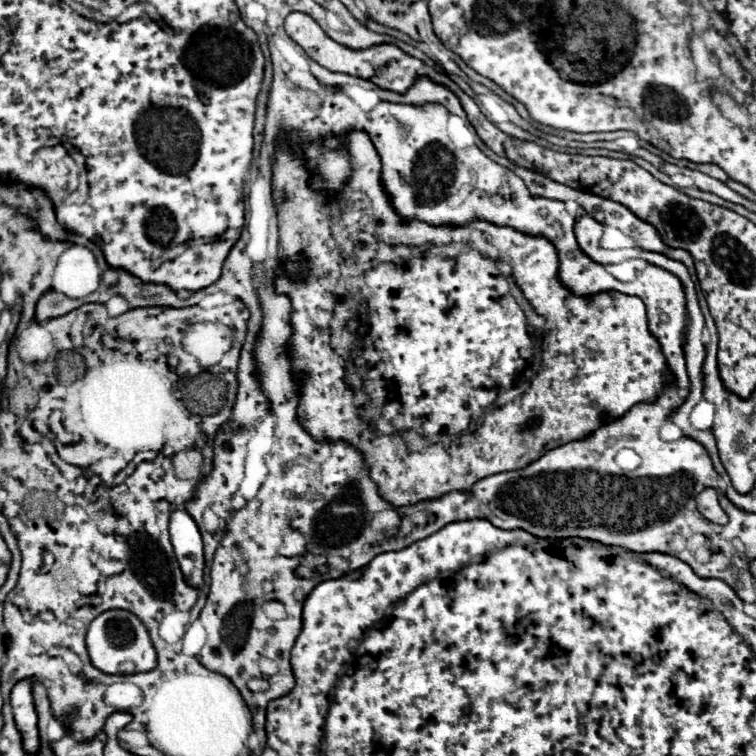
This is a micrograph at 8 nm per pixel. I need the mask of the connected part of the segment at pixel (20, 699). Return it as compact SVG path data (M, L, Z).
M30 678L16 682L12 692L10 692L10 702L12 702L14 720L16 720L16 724L22 732L22 738L24 738L26 752L36 754L40 740L38 740L38 726L36 726L38 716L36 716L36 710L34 710L32 686L34 686L34 682Z

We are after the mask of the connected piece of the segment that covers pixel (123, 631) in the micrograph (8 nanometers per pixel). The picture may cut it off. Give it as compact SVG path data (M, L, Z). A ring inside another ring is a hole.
M108 610L92 620L86 634L86 646L92 664L106 674L122 674L126 670L124 666L130 664L134 666L134 672L150 672L158 664L158 656L146 626L138 616L126 610Z

